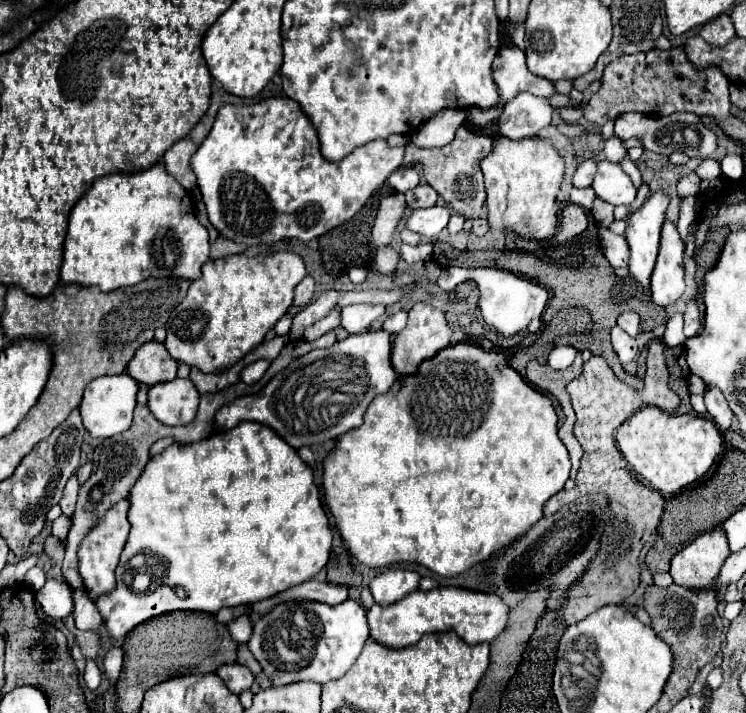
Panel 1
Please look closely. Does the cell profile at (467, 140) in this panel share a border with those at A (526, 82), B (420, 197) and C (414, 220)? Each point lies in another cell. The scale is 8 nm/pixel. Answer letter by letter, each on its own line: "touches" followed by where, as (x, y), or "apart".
A: apart
B: touches (433, 188)
C: touches (448, 207)

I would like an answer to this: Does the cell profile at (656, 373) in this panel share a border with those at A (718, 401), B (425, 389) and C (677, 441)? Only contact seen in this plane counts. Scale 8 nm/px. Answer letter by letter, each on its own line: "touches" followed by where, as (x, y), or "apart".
A: apart
B: touches (549, 499)
C: touches (623, 455)

